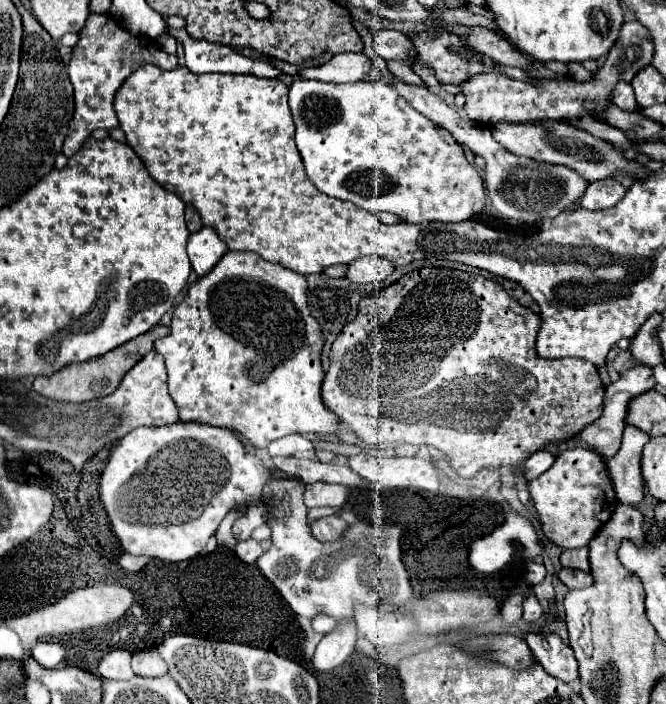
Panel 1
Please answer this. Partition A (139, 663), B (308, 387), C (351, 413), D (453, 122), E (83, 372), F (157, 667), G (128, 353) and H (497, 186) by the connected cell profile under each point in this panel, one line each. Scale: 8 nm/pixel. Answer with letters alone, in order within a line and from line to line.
A F
B
C
D H
E G

